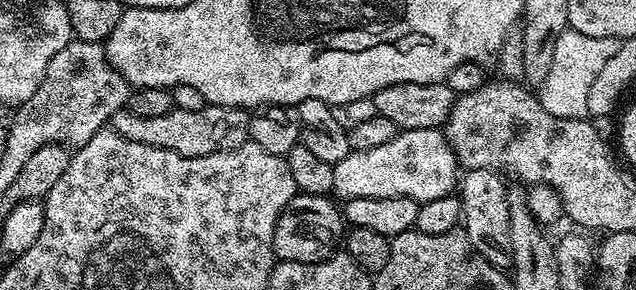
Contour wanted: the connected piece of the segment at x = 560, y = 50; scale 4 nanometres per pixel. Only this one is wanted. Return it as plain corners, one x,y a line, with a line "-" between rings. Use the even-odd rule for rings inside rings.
566,29
552,43
554,60
550,64
550,72
544,85
539,87
538,97
551,116
584,118
588,114
588,96
590,84
594,84
594,76
602,72
606,60
618,52
620,42
615,38
595,38
582,36
582,32

